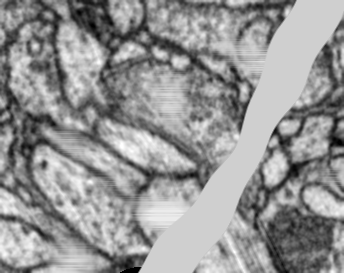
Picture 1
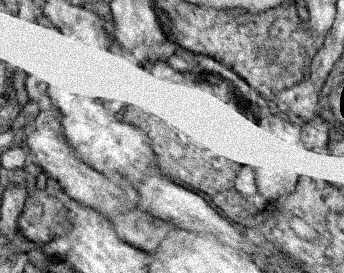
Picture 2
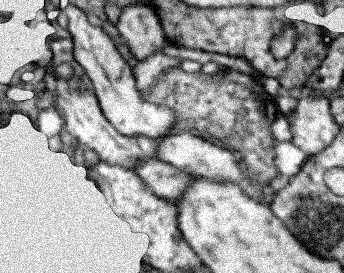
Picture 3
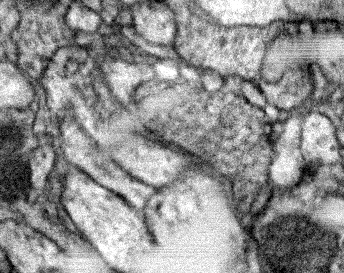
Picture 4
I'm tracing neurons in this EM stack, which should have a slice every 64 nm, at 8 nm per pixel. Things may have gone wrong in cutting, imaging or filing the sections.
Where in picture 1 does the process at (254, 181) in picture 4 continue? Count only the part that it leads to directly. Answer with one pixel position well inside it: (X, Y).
(194, 107)

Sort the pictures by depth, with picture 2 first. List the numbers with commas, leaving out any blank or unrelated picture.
2, 3, 1, 4

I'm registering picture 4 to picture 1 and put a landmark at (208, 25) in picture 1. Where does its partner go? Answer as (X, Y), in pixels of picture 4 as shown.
(239, 49)

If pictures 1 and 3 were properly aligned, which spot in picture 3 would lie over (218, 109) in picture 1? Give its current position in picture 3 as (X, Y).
(247, 102)

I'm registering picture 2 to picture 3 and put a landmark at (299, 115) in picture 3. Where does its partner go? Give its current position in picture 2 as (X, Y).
(276, 127)

